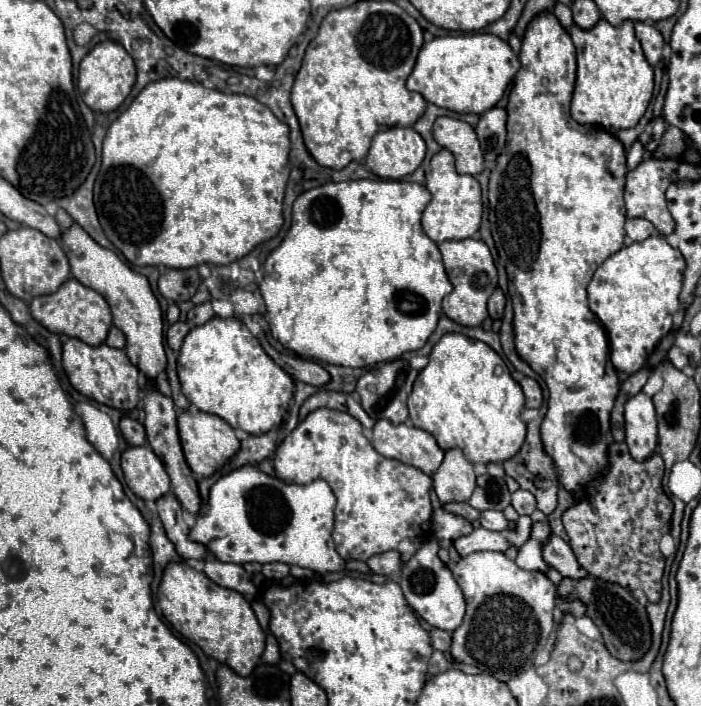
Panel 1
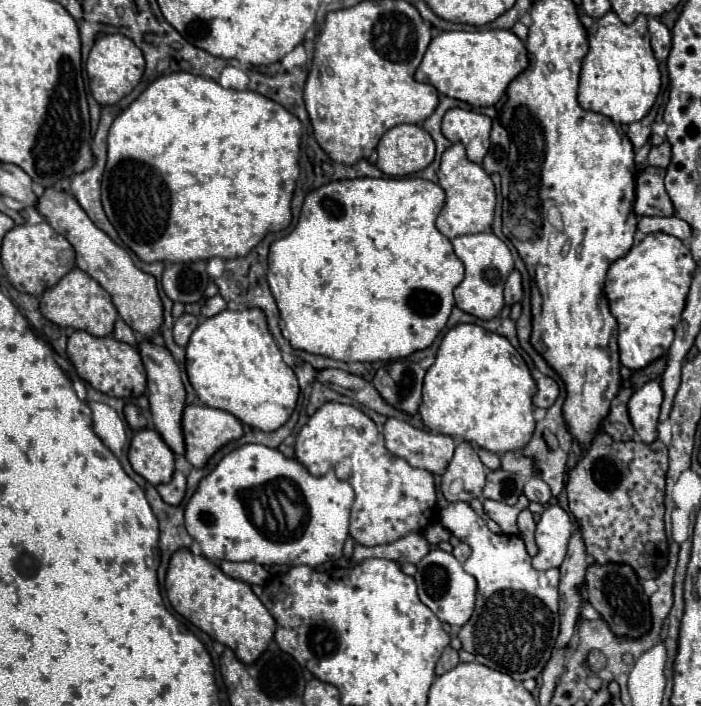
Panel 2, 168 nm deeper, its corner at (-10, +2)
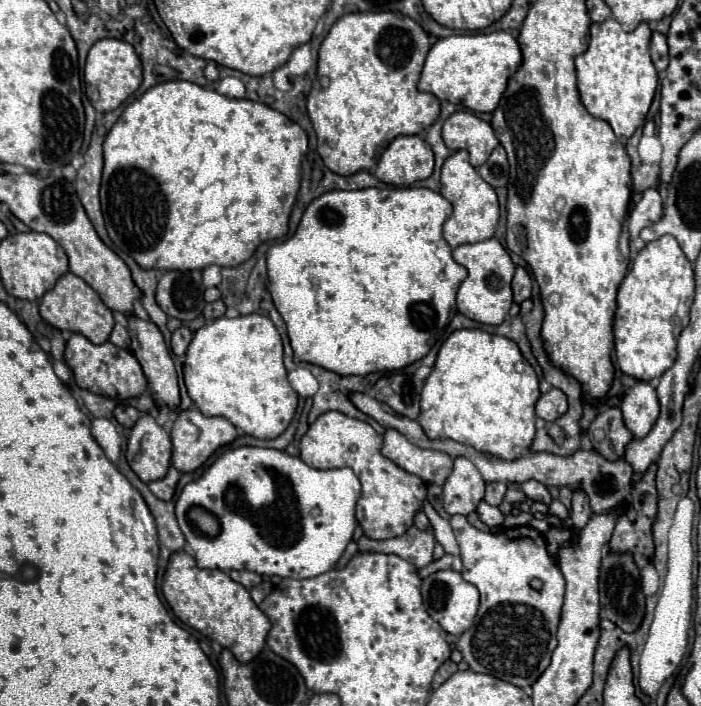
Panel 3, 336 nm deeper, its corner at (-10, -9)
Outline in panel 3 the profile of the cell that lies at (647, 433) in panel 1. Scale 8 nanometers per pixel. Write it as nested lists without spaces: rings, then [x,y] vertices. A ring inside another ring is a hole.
[[[638,381],[634,387],[624,391],[620,409],[624,413],[626,427],[636,439],[642,439],[650,433],[660,415],[660,401],[650,383]]]

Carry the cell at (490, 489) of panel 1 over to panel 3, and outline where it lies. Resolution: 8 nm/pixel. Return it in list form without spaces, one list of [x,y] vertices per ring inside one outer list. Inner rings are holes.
[[[486,483],[486,497],[484,501],[490,505],[500,505],[504,501],[508,485],[506,483]]]

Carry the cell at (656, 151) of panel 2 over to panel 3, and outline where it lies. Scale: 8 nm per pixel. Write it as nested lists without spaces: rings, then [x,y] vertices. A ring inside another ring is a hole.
[[[658,163],[640,165],[632,173],[632,183],[634,183],[634,191],[646,191],[650,187],[658,187],[660,185],[660,165]]]

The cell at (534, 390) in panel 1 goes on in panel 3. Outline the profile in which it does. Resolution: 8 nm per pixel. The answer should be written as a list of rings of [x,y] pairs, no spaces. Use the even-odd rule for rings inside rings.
[[[550,389],[536,403],[536,415],[544,421],[556,421],[566,411],[566,395],[560,389]]]

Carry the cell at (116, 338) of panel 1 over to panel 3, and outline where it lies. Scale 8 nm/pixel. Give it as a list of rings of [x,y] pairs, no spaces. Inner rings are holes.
[[[116,323],[110,333],[110,343],[114,343],[116,347],[122,347],[122,349],[130,349],[130,335],[128,335],[126,327]]]

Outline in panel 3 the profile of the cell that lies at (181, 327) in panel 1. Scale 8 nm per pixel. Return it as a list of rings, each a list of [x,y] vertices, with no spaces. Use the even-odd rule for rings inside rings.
[[[180,327],[172,333],[172,351],[176,357],[182,357],[192,341],[192,331],[188,327]]]

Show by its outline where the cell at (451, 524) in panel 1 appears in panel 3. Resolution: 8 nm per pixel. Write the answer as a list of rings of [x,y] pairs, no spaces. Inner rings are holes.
[[[454,515],[450,519],[450,525],[460,545],[460,557],[464,563],[462,577],[468,583],[476,585],[476,589],[480,591],[480,607],[474,625],[462,633],[460,641],[456,643],[456,649],[462,653],[468,667],[476,673],[494,675],[522,689],[534,685],[538,681],[538,675],[542,675],[542,671],[546,671],[546,667],[550,665],[552,651],[558,645],[556,633],[558,633],[560,609],[564,601],[564,583],[566,583],[562,579],[562,571],[558,569],[556,561],[546,553],[544,535],[528,525],[500,533],[484,533],[472,527],[464,515]],[[534,577],[542,579],[544,583],[540,591],[530,587],[530,581]]]

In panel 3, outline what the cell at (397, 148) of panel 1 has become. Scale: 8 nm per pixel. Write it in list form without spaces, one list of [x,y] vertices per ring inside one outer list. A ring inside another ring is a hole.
[[[420,135],[396,137],[382,153],[376,177],[388,185],[406,187],[414,181],[428,179],[434,169],[434,153]]]

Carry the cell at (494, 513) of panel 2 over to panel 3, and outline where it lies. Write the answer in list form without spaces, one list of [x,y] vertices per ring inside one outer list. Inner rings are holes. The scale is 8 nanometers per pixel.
[[[482,501],[482,503],[478,505],[478,515],[480,515],[480,521],[486,523],[488,527],[498,527],[498,525],[504,523],[504,515],[500,513],[500,509],[488,505],[486,501]]]

